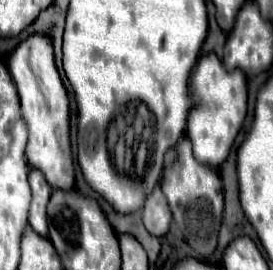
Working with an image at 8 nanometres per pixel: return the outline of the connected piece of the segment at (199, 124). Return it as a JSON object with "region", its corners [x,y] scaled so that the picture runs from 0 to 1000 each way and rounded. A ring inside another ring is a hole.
{"region":[[[788,196],[736,204],[692,285],[700,411],[685,433],[685,507],[707,530],[714,589],[773,619],[802,619],[897,448],[905,426],[905,293],[890,263],[832,263]]]}

